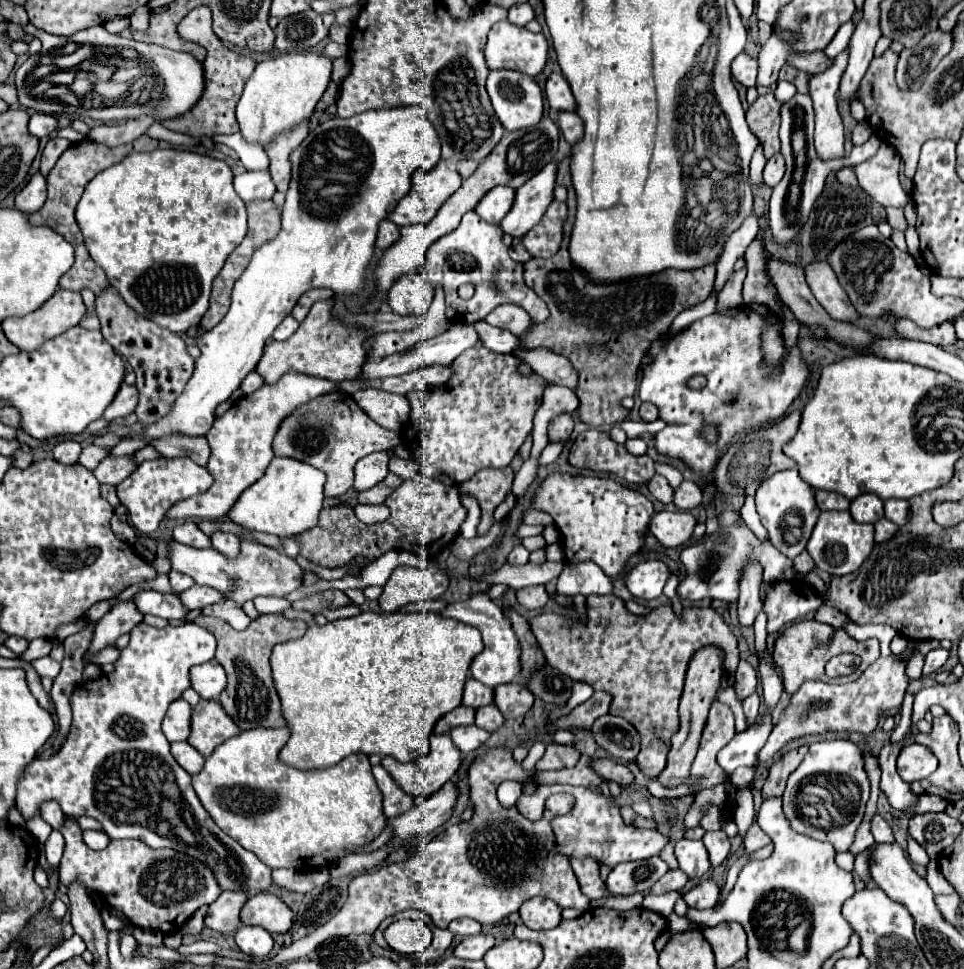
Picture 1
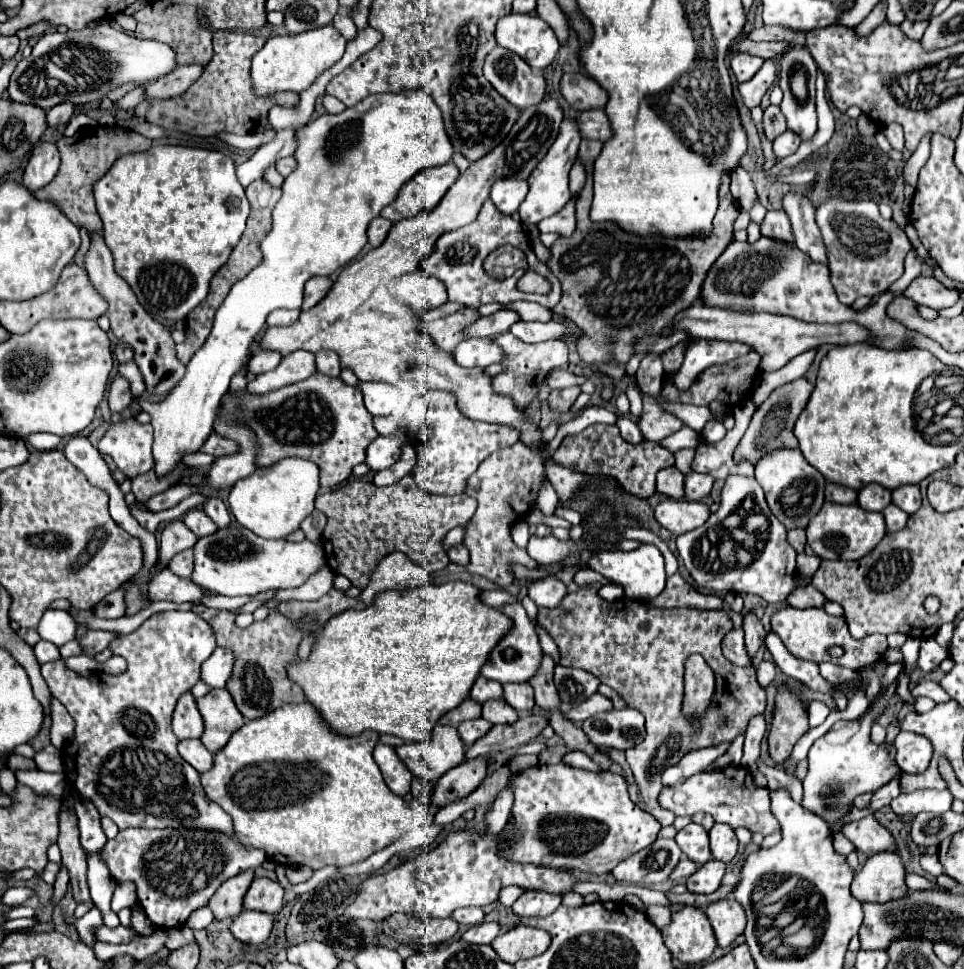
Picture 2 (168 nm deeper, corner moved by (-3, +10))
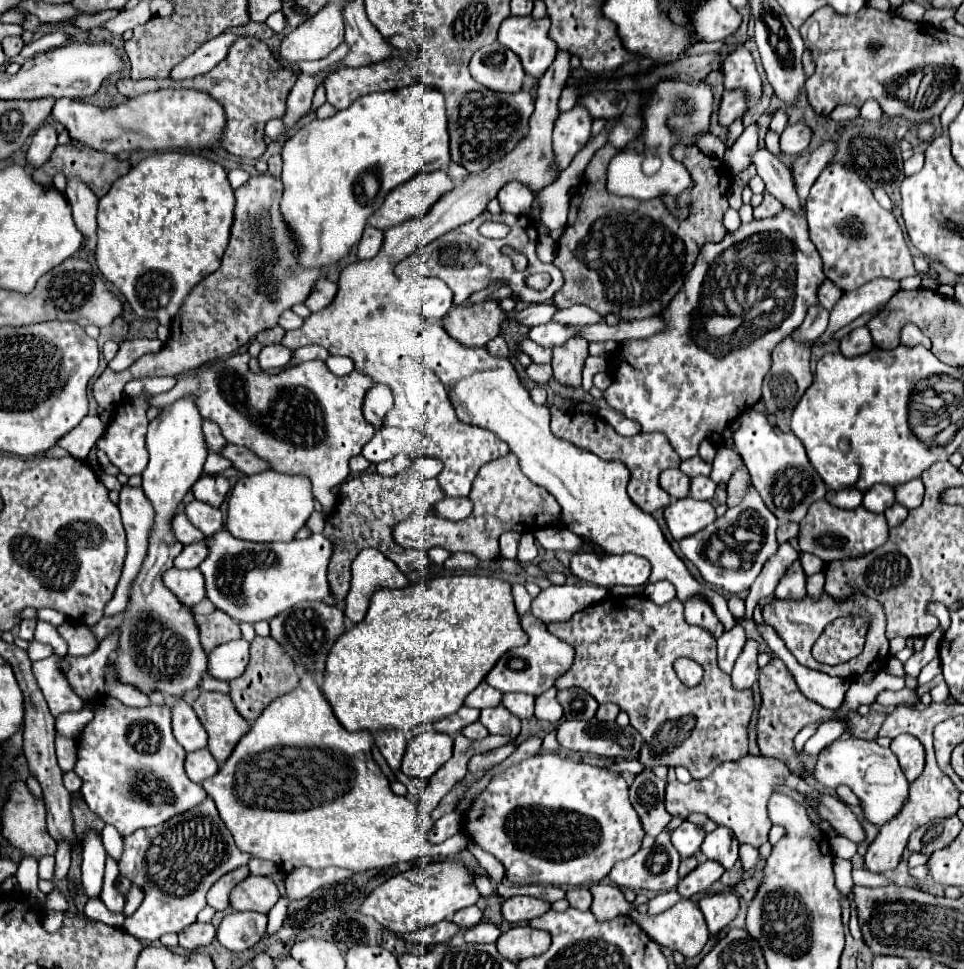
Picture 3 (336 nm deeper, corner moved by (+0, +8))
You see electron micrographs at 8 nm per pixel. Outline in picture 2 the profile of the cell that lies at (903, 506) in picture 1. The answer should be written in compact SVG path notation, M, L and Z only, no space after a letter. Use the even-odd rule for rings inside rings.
M906 485L906 487L898 487L892 491L892 503L896 507L900 507L906 513L914 513L918 511L922 497L920 497L920 489L918 485Z

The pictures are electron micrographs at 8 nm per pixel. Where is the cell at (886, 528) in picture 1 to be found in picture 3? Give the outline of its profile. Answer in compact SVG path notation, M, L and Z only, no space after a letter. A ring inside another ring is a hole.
M895 503L895 505L891 505L887 511L885 511L885 517L887 517L887 523L889 523L889 527L897 527L897 525L901 525L905 519L907 519L907 507L903 507L901 503Z

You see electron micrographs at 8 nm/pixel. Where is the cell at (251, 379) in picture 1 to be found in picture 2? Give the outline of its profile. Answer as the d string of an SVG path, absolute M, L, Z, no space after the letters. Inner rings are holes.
M256 351L248 363L248 371L254 375L272 371L274 367L278 367L280 363L280 353L272 353L272 351Z

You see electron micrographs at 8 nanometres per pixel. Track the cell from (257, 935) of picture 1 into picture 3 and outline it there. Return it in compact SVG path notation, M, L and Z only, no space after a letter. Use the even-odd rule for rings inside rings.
M233 911L223 917L217 929L217 941L225 949L247 951L261 941L265 929L267 929L267 915L253 911Z

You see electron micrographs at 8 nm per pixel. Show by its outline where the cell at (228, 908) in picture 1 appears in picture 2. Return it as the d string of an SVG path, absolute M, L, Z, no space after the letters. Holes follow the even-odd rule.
M248 869L234 879L228 879L218 887L214 893L214 899L210 899L208 907L212 909L216 919L236 919L242 911L242 899L246 891L250 889L250 883L254 879L254 869Z

